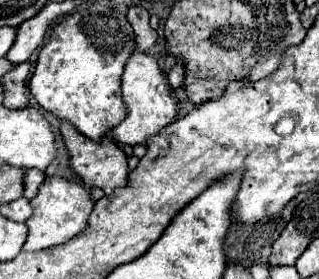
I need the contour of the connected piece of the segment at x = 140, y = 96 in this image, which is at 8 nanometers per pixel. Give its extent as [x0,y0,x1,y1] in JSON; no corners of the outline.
[111,52,179,146]

